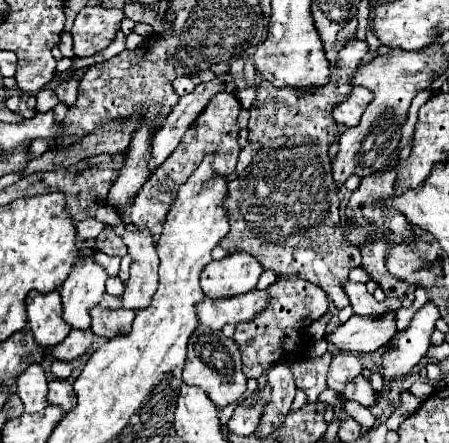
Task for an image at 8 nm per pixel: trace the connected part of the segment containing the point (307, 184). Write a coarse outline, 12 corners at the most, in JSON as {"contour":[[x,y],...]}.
{"contour":[[352,38],[314,90],[262,80],[228,182],[230,232],[342,308],[344,240],[330,110],[368,52]]}

